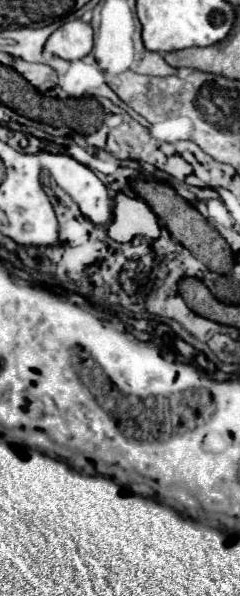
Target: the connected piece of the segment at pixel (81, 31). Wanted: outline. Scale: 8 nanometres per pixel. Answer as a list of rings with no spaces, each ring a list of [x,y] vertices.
[[[82,19],[68,21],[60,25],[46,41],[46,51],[66,59],[76,61],[92,51],[92,27]]]

